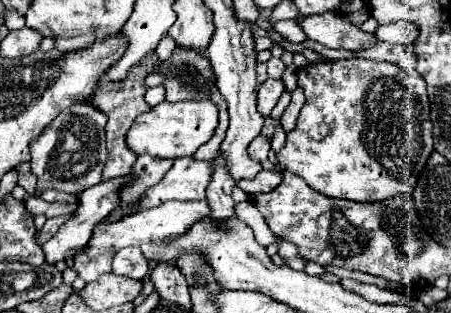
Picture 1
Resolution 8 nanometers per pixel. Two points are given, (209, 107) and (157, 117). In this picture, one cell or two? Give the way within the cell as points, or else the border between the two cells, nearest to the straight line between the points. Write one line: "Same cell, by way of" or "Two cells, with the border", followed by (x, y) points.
Same cell, by way of (183, 127)

